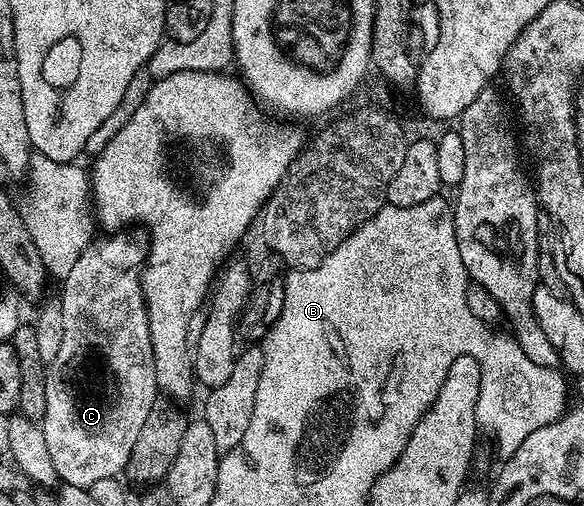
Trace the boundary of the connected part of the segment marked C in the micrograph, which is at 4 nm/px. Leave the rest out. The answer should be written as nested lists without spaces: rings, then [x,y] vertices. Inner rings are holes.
[[[129,227],[123,231],[112,231],[107,235],[100,236],[97,236],[92,244],[84,248],[82,255],[78,255],[78,263],[74,263],[70,275],[66,275],[62,279],[64,290],[58,294],[58,300],[62,307],[62,348],[59,349],[58,355],[54,355],[52,361],[47,362],[44,375],[46,415],[42,422],[42,428],[45,433],[47,450],[50,451],[51,462],[54,463],[59,480],[63,484],[83,489],[88,489],[94,483],[98,483],[98,479],[120,477],[127,470],[130,451],[134,451],[134,442],[138,440],[138,435],[142,432],[142,423],[146,423],[146,415],[150,415],[150,411],[158,404],[158,390],[154,375],[154,351],[150,343],[150,323],[140,282],[140,270],[143,269],[144,261],[148,258],[147,232],[140,227]]]

